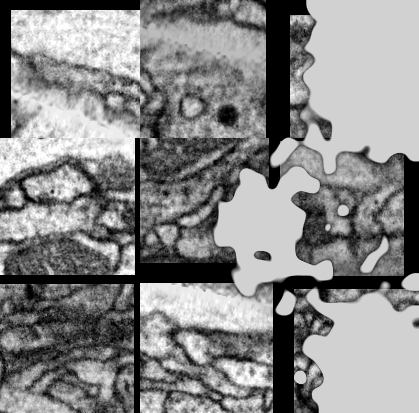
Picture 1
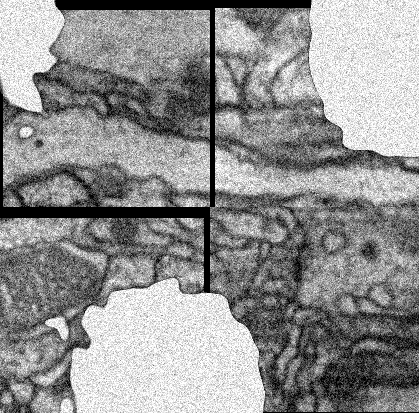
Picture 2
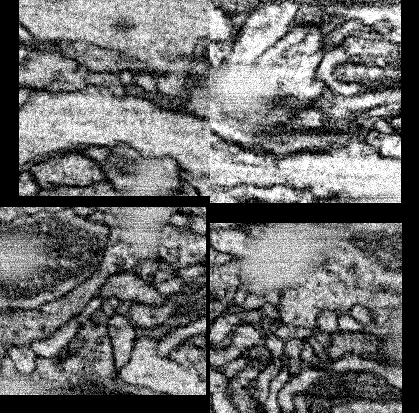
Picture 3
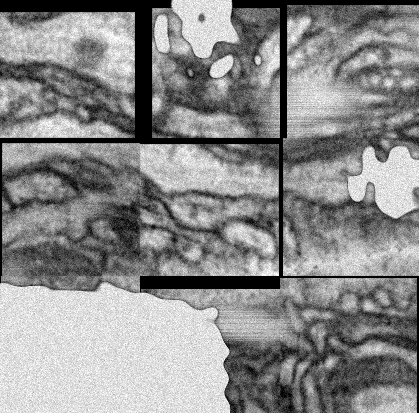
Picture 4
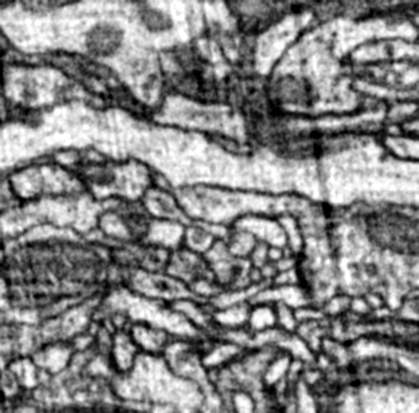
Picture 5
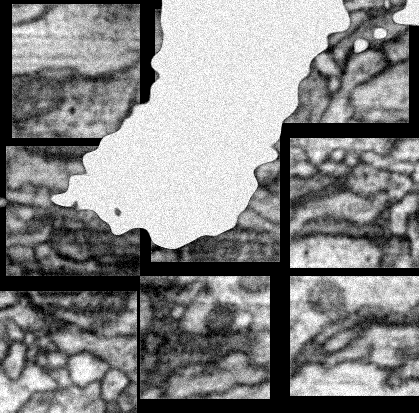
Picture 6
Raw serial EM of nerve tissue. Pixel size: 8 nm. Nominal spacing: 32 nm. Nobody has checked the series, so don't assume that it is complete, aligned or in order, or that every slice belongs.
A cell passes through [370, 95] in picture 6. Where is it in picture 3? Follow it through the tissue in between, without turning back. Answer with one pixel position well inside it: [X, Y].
[164, 376]

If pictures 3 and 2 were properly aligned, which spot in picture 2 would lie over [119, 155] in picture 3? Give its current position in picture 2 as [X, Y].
[103, 175]

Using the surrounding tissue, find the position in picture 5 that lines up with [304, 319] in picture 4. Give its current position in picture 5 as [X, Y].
[297, 319]

